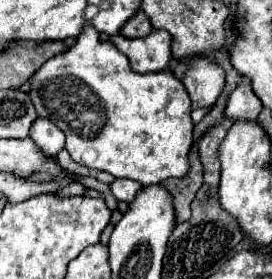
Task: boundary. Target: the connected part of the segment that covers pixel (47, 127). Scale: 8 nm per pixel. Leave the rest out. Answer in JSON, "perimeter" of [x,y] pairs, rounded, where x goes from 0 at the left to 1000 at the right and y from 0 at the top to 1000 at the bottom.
{"perimeter":[[[136,427],[121,441],[107,491],[143,527],[143,541],[180,563],[202,563],[239,527],[239,484],[188,434],[165,427]]]}

